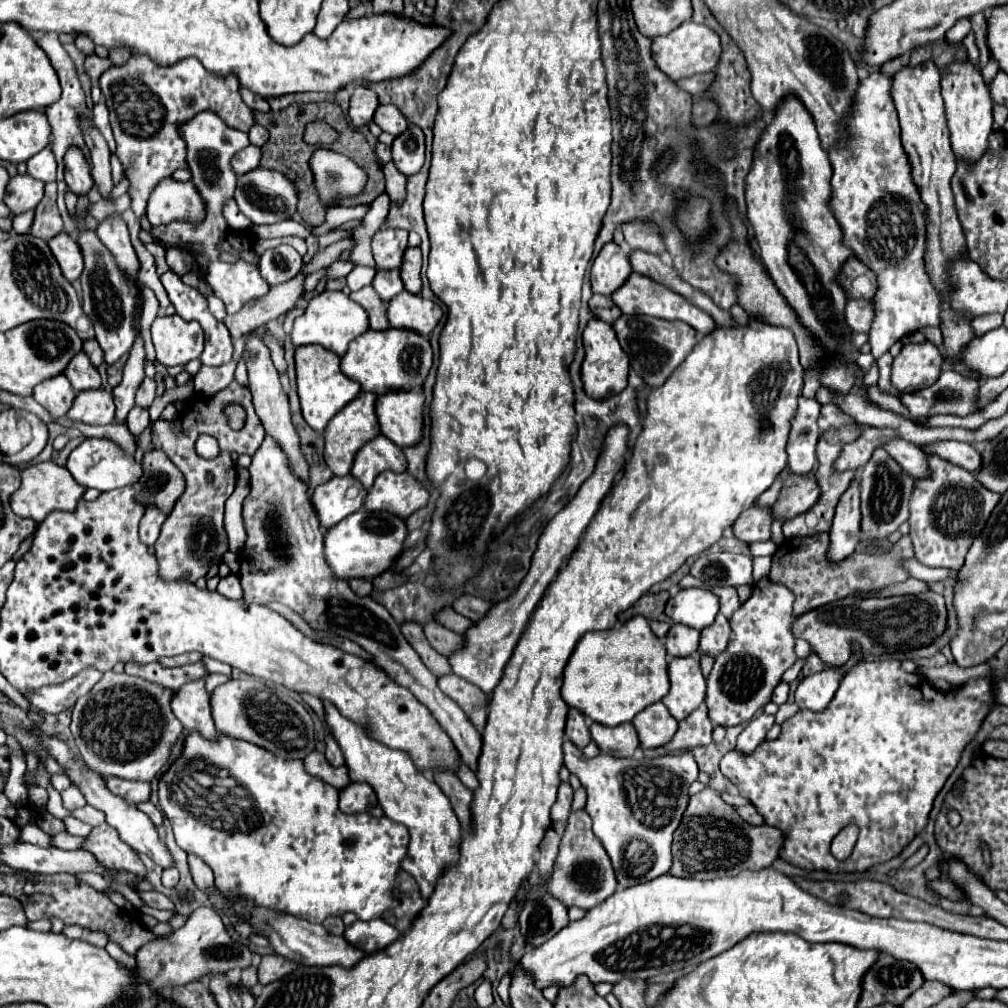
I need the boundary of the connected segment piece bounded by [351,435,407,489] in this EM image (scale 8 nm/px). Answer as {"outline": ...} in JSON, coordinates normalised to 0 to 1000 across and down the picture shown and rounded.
{"outline":[[[374,432],[354,447],[348,471],[356,475],[362,485],[366,485],[370,481],[370,475],[378,467],[386,465],[396,469],[396,467],[402,467],[402,463],[404,463],[404,457],[400,447],[392,439],[388,439],[384,434]]]}

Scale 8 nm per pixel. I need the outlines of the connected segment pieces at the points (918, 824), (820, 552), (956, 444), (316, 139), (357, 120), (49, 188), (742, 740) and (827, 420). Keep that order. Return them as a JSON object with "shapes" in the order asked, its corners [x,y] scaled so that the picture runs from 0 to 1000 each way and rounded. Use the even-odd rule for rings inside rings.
{"shapes":[[[[856,656],[850,658],[844,666],[840,666],[840,670],[834,674],[834,680],[826,691],[826,695],[822,697],[822,701],[814,707],[805,707],[805,705],[791,705],[785,713],[781,713],[777,717],[775,729],[769,735],[757,735],[745,749],[733,749],[733,745],[723,745],[717,753],[715,753],[715,767],[727,775],[733,783],[733,787],[743,793],[749,803],[753,805],[753,809],[759,811],[759,816],[773,820],[779,826],[779,836],[775,842],[775,850],[785,856],[791,858],[795,862],[801,864],[824,864],[824,866],[832,866],[832,864],[858,864],[864,858],[882,854],[884,850],[888,850],[890,846],[894,846],[894,842],[906,834],[906,830],[918,822],[920,818],[920,811],[922,805],[926,801],[926,793],[932,787],[932,783],[938,779],[939,771],[943,769],[943,765],[947,763],[953,745],[957,743],[957,739],[967,731],[967,727],[971,725],[977,709],[981,707],[981,699],[985,697],[983,691],[983,676],[981,674],[963,674],[957,680],[953,680],[949,686],[941,686],[941,688],[934,688],[930,686],[918,672],[910,670],[910,668],[898,668],[894,664],[892,656]],[[840,818],[850,818],[852,820],[852,832],[848,836],[846,846],[838,852],[838,854],[830,854],[824,844],[822,838],[826,834],[826,830]]],[[[811,529],[807,533],[799,535],[781,535],[777,543],[773,543],[767,549],[767,563],[763,568],[763,574],[767,578],[779,580],[789,590],[787,598],[787,612],[791,614],[797,610],[797,606],[805,606],[809,602],[814,602],[818,598],[836,594],[840,590],[848,588],[862,588],[862,586],[874,586],[882,580],[894,578],[902,574],[902,568],[890,559],[890,547],[884,547],[882,551],[856,551],[848,549],[842,551],[836,559],[824,559],[820,555],[820,541],[822,531]]],[[[930,438],[930,439],[916,441],[916,445],[922,449],[930,449],[932,453],[936,453],[947,461],[953,461],[953,463],[961,465],[963,469],[971,467],[971,459],[975,459],[971,447],[967,447],[965,441],[953,439],[953,438]]],[[[307,122],[303,128],[303,140],[311,144],[324,144],[334,138],[334,130],[328,128],[324,122]]],[[[354,84],[350,94],[348,94],[348,102],[346,102],[346,116],[348,122],[352,126],[360,126],[366,124],[370,120],[370,112],[376,106],[374,102],[374,94],[360,84]]],[[[47,182],[43,197],[35,205],[35,219],[33,219],[31,229],[29,229],[31,233],[49,239],[49,237],[53,237],[55,233],[59,233],[63,229],[63,217],[57,209],[55,197],[57,197],[57,184]]],[[[755,707],[751,709],[745,717],[741,717],[741,721],[735,725],[733,733],[731,733],[731,743],[737,747],[745,747],[761,729],[761,725],[765,723],[765,719],[769,717],[769,709],[761,709]]],[[[816,402],[814,404],[814,412],[813,412],[814,428],[820,428],[824,424],[834,424],[840,420],[848,420],[848,416],[844,416],[834,406],[830,406],[830,402]]]]}

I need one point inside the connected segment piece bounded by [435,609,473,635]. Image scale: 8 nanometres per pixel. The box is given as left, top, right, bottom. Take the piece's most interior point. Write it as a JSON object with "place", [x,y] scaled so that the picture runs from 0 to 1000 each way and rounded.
{"place":[447,614]}

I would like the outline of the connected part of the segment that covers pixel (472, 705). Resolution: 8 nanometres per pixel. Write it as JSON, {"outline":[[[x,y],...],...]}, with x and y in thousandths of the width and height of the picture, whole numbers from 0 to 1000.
{"outline":[[[443,670],[436,674],[436,684],[463,707],[463,711],[475,725],[479,725],[483,717],[483,689],[475,686],[475,682],[463,678],[453,670]]]}

